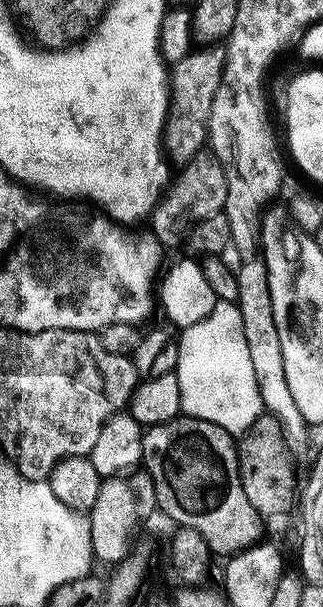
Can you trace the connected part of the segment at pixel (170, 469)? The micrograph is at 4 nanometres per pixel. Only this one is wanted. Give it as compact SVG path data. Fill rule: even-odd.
M180 415L177 420L170 420L168 424L158 424L146 429L143 433L142 467L151 476L151 481L157 494L157 508L164 512L181 528L192 528L205 538L216 557L230 558L244 548L260 541L263 532L264 517L257 510L253 510L249 498L245 498L245 490L241 486L239 477L239 450L237 440L232 433L225 431L213 422L198 420L196 416Z

